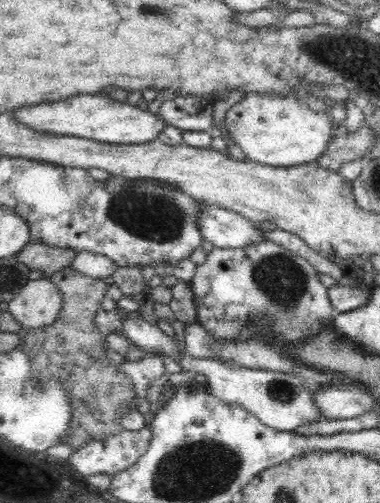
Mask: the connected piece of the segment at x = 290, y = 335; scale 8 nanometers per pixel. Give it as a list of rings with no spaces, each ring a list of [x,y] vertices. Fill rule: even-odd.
[[[265,240],[263,243],[243,246],[243,248],[213,247],[207,260],[197,266],[190,280],[194,301],[198,311],[198,322],[215,340],[260,339],[261,326],[268,326],[268,334],[274,342],[287,346],[303,342],[315,336],[332,322],[333,305],[328,289],[319,281],[320,273],[307,261],[279,244]]]

